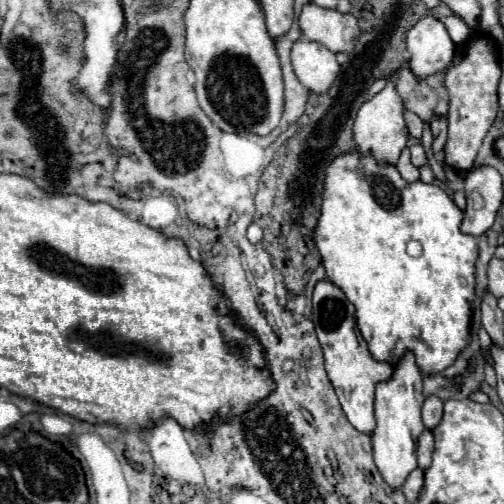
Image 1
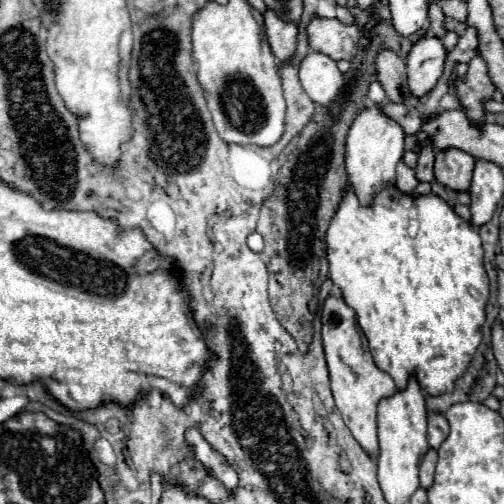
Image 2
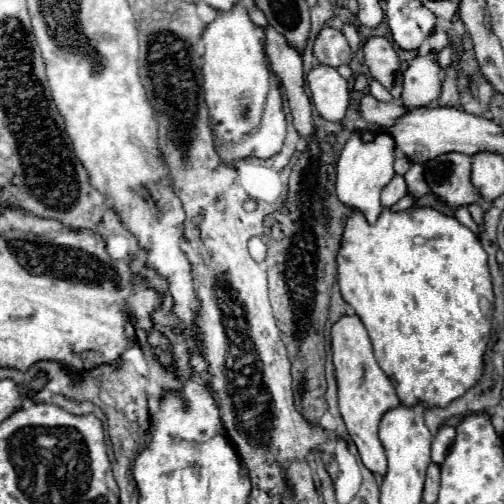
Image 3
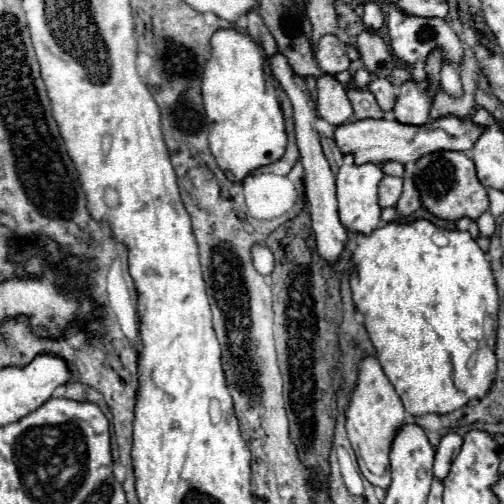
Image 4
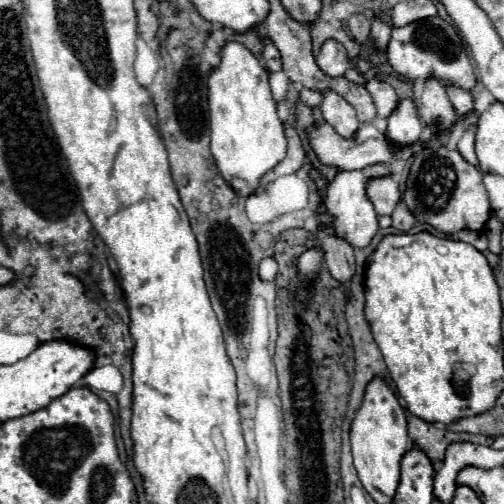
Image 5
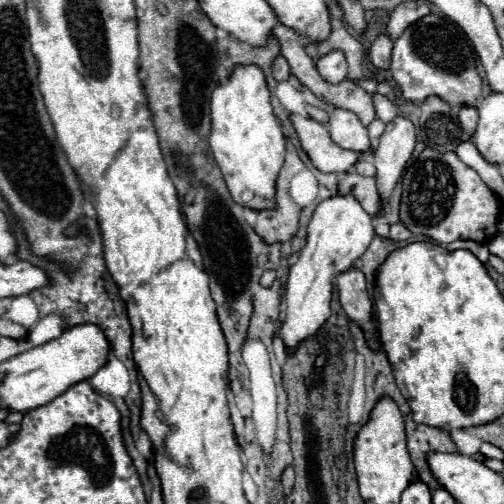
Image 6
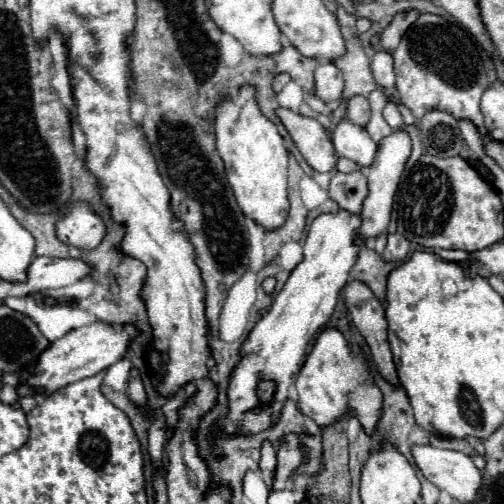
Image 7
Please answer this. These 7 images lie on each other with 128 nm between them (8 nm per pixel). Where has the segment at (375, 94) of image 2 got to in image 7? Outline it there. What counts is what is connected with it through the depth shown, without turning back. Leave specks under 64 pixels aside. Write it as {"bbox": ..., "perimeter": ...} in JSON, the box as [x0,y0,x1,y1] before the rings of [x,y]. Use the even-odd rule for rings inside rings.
{"bbox":[384,102,404,130],"perimeter":[[[388,102],[386,108],[384,108],[384,120],[392,126],[392,130],[402,130],[404,128],[404,122],[402,122],[402,116],[398,112],[398,106],[394,102]]]}

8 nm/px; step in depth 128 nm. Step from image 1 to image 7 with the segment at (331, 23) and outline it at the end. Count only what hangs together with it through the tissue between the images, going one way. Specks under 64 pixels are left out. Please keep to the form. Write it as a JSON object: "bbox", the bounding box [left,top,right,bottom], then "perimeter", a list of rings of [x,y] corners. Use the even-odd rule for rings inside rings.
{"bbox":[314,62,344,104],"perimeter":[[[320,62],[314,72],[316,96],[326,104],[338,104],[342,100],[344,78],[334,62]]]}

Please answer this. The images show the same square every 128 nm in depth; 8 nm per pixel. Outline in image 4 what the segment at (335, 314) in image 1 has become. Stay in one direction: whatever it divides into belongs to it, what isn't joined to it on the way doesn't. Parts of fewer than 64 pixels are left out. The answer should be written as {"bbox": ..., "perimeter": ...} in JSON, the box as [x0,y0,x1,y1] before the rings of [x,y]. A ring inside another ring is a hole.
{"bbox":[346,358,406,490],"perimeter":[[[364,358],[360,362],[358,384],[352,392],[352,400],[346,410],[346,430],[352,450],[356,452],[360,472],[372,486],[388,490],[388,484],[392,482],[388,454],[392,450],[392,440],[398,434],[398,430],[404,426],[404,422],[406,422],[406,410],[394,386],[386,378],[382,366],[378,364],[376,358]]]}

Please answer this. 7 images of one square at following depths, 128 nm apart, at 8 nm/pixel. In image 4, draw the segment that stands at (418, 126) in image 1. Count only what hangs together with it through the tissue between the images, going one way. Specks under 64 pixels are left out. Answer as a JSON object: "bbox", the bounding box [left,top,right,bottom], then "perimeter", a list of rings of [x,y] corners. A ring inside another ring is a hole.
{"bbox":[346,88,384,120],"perimeter":[[[346,88],[348,98],[354,108],[354,116],[358,120],[364,118],[384,118],[384,112],[380,110],[376,98],[366,88]]]}

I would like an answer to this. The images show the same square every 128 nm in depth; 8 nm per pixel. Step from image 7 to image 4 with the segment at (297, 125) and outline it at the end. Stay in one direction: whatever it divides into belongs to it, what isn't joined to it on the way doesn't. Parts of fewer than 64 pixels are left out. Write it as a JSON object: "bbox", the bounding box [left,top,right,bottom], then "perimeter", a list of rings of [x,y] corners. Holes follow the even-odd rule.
{"bbox":[334,116,484,164],"perimeter":[[[456,116],[438,118],[424,126],[406,126],[396,120],[354,120],[342,126],[336,126],[334,130],[334,142],[342,154],[352,154],[356,164],[382,164],[396,160],[400,164],[416,162],[420,156],[426,156],[428,152],[440,152],[440,150],[470,150],[474,142],[478,140],[478,134],[484,132],[484,128],[472,124],[472,120],[460,120]]]}

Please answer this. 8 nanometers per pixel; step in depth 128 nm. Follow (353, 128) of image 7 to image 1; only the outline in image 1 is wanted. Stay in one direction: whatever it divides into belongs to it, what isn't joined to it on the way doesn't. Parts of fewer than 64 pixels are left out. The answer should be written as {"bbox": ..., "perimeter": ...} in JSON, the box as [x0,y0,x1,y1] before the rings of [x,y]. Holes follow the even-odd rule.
{"bbox":[292,38,340,94],"perimeter":[[[304,38],[292,48],[292,66],[298,80],[314,94],[328,92],[340,72],[336,56],[328,48]]]}

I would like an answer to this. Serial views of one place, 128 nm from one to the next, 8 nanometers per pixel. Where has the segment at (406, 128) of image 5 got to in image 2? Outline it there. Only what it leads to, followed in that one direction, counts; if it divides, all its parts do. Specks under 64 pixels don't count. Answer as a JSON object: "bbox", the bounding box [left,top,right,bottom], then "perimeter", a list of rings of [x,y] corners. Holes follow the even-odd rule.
{"bbox":[406,36,448,98],"perimeter":[[[434,36],[420,38],[412,46],[406,58],[406,66],[408,66],[408,86],[416,98],[430,94],[430,90],[436,86],[444,70],[446,54],[448,52],[442,46],[442,40]]]}

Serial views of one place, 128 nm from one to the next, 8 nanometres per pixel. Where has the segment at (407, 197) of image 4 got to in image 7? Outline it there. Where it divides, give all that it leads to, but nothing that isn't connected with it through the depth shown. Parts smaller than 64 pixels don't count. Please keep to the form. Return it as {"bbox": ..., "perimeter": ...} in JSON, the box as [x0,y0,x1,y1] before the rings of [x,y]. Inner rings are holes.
{"bbox":[382,234,410,262],"perimeter":[[[390,234],[382,258],[386,262],[402,262],[410,254],[410,242],[402,234]]]}

